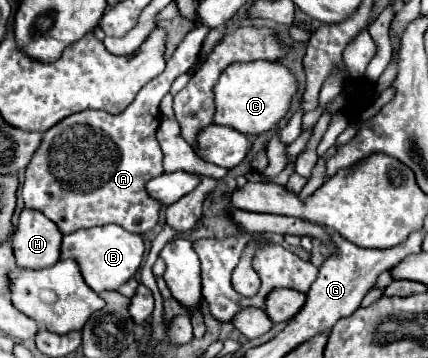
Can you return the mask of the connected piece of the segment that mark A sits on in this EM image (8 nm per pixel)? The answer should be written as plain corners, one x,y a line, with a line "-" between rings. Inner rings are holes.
198,26
188,32
166,60
166,70
150,80
124,112
108,114
102,110
84,110
44,132
44,142
24,174
24,204
48,216
62,234
100,224
118,224
134,234
150,232
158,224
160,202
150,198
144,186
164,172
162,150
156,140
156,130
162,120
158,106
172,82
196,64
202,40
208,32
208,26

